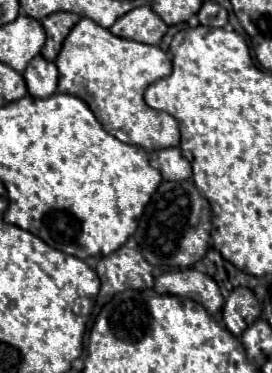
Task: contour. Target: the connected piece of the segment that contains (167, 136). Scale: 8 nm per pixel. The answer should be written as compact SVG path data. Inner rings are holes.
M82 17L64 39L56 67L60 73L58 91L72 93L86 101L102 127L122 143L138 145L146 151L176 147L180 143L178 121L164 111L158 113L150 109L142 97L150 83L172 71L170 57L160 47L116 37L110 29Z

